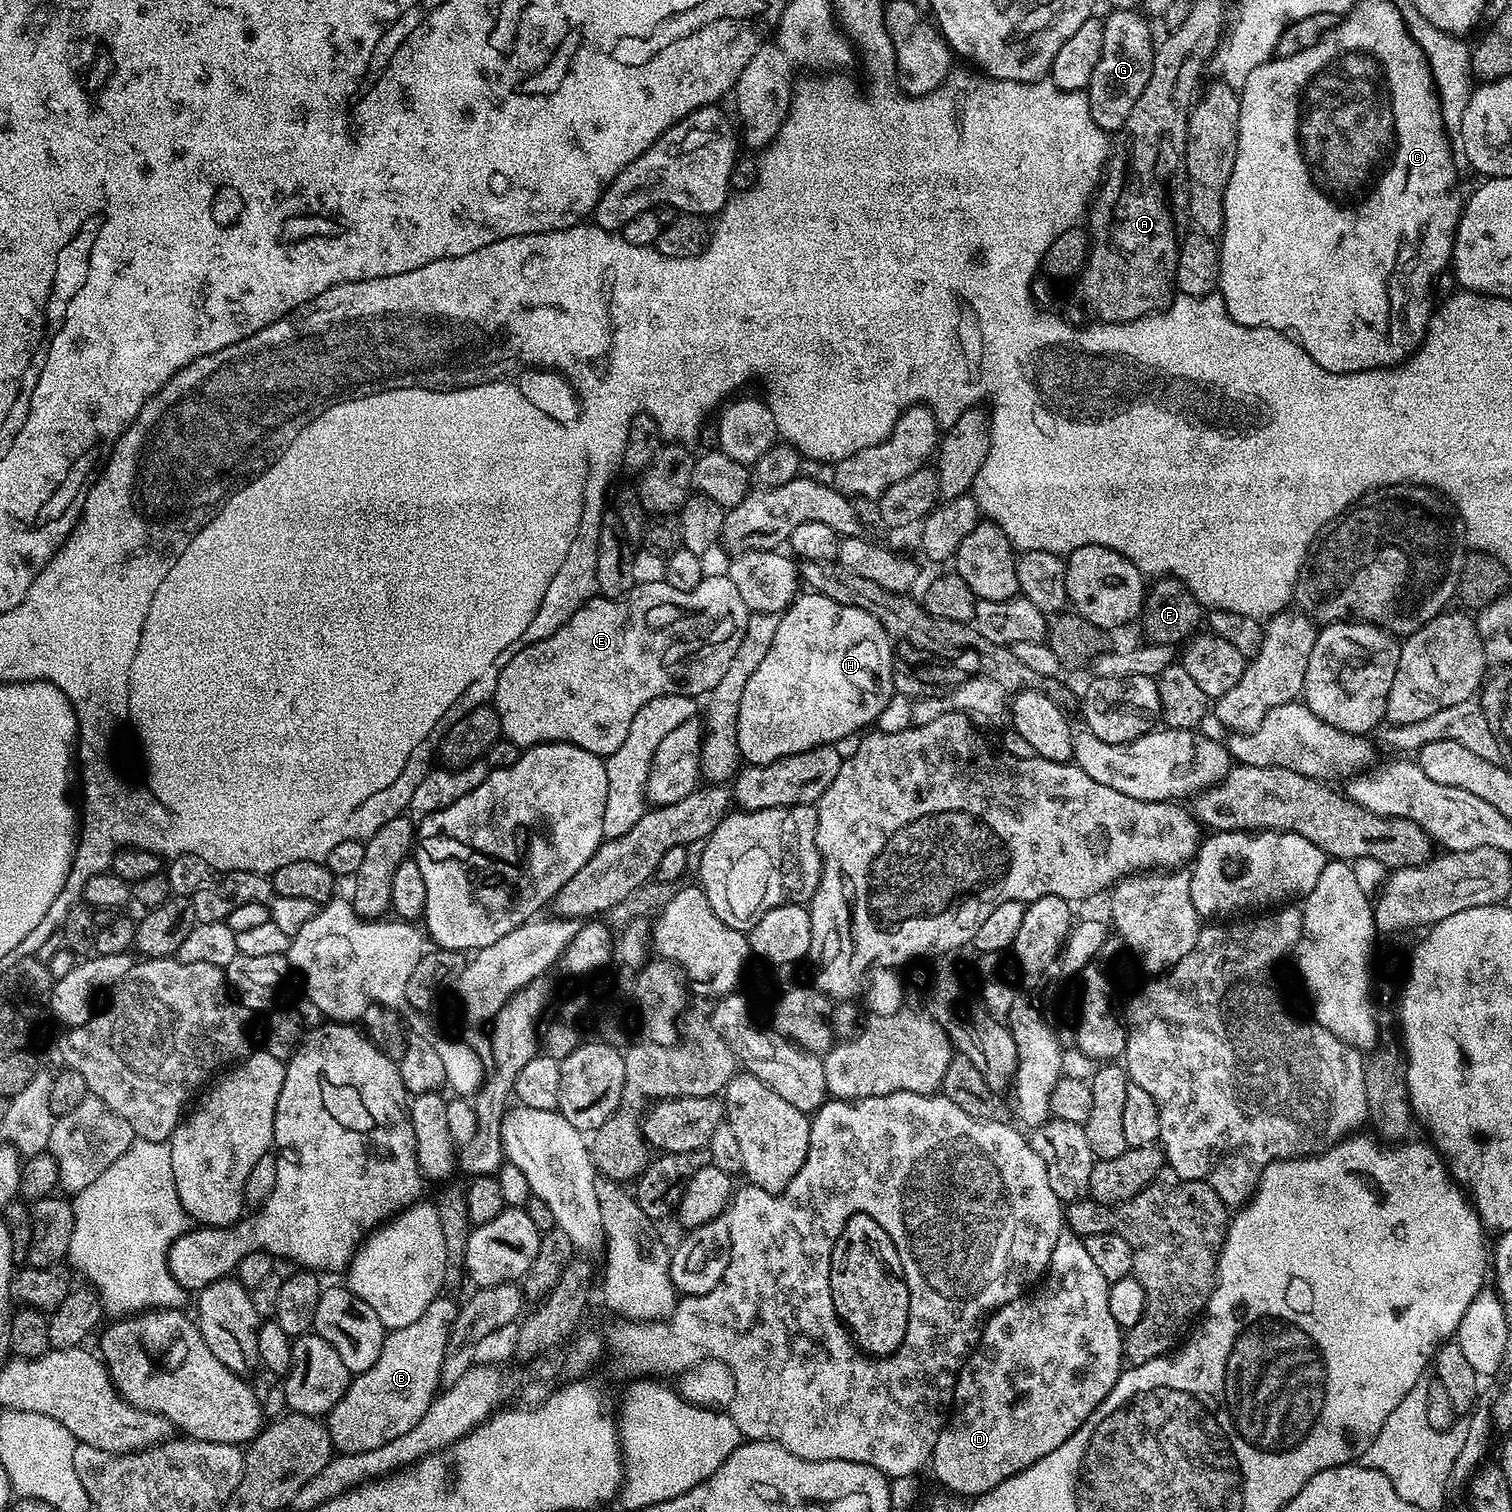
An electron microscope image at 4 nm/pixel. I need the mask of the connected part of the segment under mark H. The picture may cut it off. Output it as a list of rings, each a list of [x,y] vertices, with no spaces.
[[[808,590],[797,595],[796,599],[788,605],[787,609],[779,613],[780,621],[778,630],[774,633],[774,643],[770,646],[770,651],[766,653],[766,658],[758,665],[758,670],[750,674],[750,682],[746,682],[746,690],[742,690],[742,702],[738,706],[738,746],[740,755],[748,764],[769,764],[775,760],[781,760],[794,754],[802,754],[811,748],[817,748],[823,744],[836,743],[836,740],[844,738],[846,735],[863,733],[869,726],[875,725],[882,710],[894,693],[894,667],[892,668],[892,644],[887,630],[866,610],[858,610],[858,606],[842,606],[842,602],[834,602],[822,594]]]

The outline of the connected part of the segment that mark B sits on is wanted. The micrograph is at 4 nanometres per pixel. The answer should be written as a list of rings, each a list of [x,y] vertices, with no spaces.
[[[437,1298],[426,1306],[426,1314],[410,1322],[410,1326],[391,1329],[385,1335],[382,1354],[378,1354],[378,1362],[370,1366],[370,1370],[353,1375],[343,1398],[327,1413],[328,1433],[332,1438],[332,1447],[337,1453],[362,1454],[366,1450],[378,1450],[378,1446],[386,1446],[386,1442],[394,1442],[394,1438],[402,1438],[418,1421],[422,1414],[430,1410],[433,1400],[441,1391],[440,1375],[442,1362],[452,1343],[452,1327],[456,1322],[457,1301]]]

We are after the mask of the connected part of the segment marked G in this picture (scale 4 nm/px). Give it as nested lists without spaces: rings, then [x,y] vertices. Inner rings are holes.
[[[1112,10],[1107,14],[1109,16],[1103,17],[1102,58],[1098,58],[1094,74],[1090,74],[1086,95],[1094,122],[1098,122],[1104,132],[1115,134],[1126,122],[1126,118],[1130,118],[1134,102],[1138,102],[1142,90],[1146,90],[1146,82],[1150,82],[1154,39],[1147,22],[1143,20],[1145,17],[1139,11]]]

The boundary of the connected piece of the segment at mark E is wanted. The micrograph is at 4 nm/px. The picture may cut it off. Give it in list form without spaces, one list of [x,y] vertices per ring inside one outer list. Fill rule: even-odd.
[[[720,574],[720,576],[705,575],[704,580],[698,582],[698,586],[694,586],[694,590],[689,592],[674,590],[674,586],[665,584],[663,579],[656,578],[656,581],[648,580],[645,584],[637,583],[621,600],[605,600],[603,598],[589,600],[561,628],[554,630],[554,634],[550,634],[550,638],[539,640],[533,644],[525,644],[524,648],[518,650],[518,654],[514,654],[514,658],[506,663],[502,674],[498,674],[497,686],[490,704],[498,714],[503,739],[521,746],[545,742],[563,742],[578,746],[582,750],[590,750],[590,754],[601,758],[612,756],[614,750],[618,750],[622,746],[622,742],[626,742],[630,722],[634,722],[634,714],[638,714],[638,710],[642,706],[646,706],[646,702],[659,696],[700,698],[711,692],[714,686],[718,686],[718,682],[722,680],[722,674],[726,674],[726,666],[730,666],[730,658],[734,658],[734,653],[742,642],[742,634],[746,634],[746,622],[749,615],[746,602],[742,602],[742,594],[738,594],[738,590],[734,590],[734,582],[730,582],[730,578],[726,574]],[[656,600],[665,600],[666,603],[673,604],[680,611],[665,628],[656,628]]]

